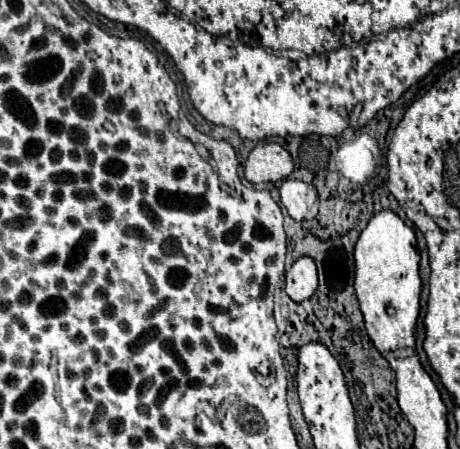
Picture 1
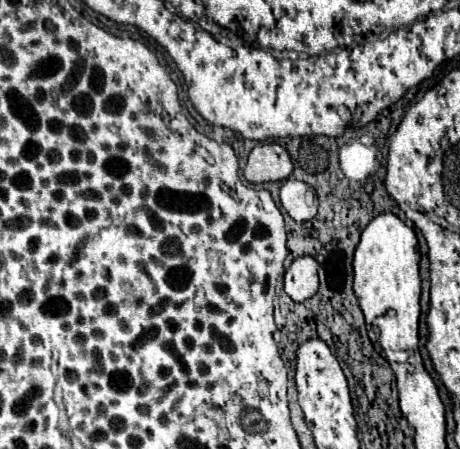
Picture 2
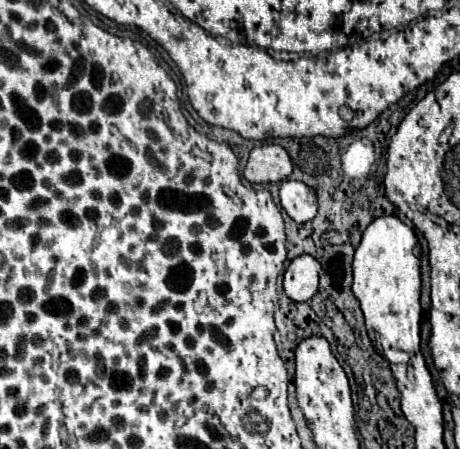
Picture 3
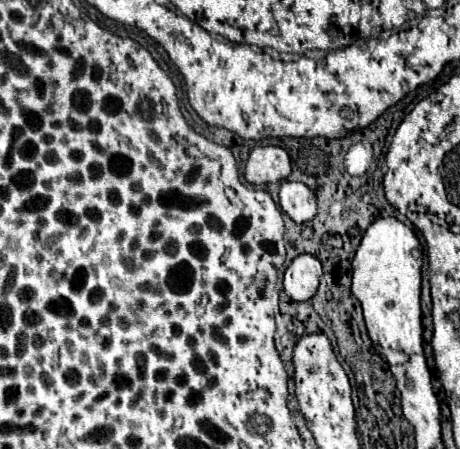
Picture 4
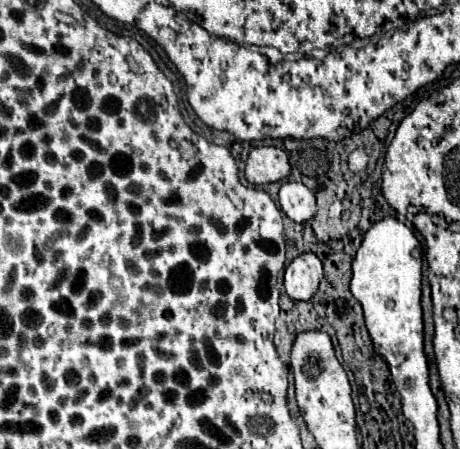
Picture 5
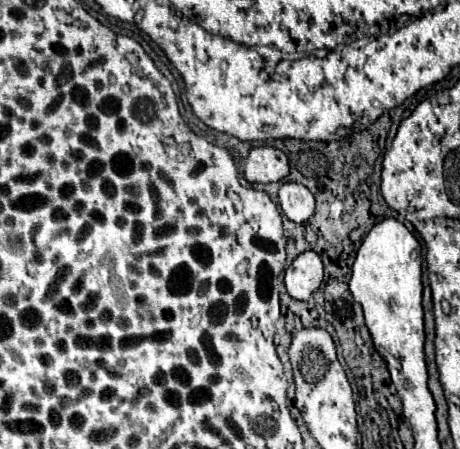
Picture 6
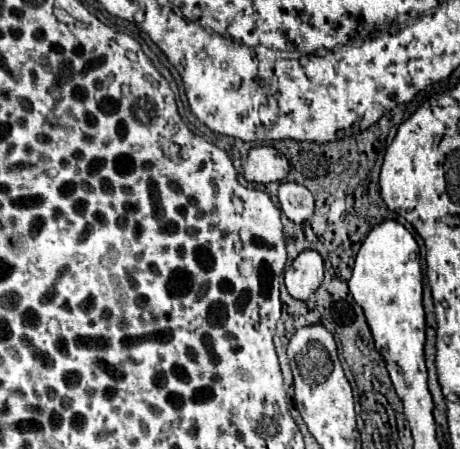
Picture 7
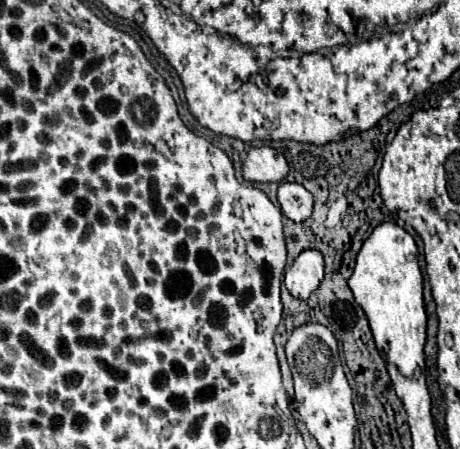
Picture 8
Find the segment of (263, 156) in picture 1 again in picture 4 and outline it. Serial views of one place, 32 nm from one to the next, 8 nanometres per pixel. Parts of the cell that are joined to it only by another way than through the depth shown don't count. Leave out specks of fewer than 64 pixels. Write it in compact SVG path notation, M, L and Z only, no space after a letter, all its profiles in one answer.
M256 146L246 162L244 178L250 184L268 184L288 178L292 172L290 156L280 146Z

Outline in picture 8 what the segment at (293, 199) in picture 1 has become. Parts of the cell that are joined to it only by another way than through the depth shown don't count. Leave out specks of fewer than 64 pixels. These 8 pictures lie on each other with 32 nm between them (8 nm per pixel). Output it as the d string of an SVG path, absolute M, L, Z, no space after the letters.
M282 182L278 186L278 202L282 212L292 222L308 220L314 206L312 194L302 184L292 184L292 182Z

